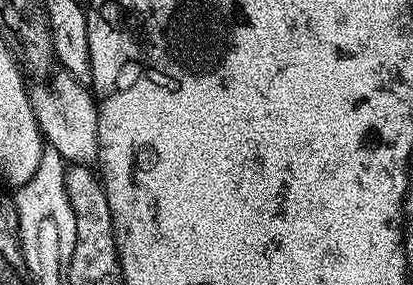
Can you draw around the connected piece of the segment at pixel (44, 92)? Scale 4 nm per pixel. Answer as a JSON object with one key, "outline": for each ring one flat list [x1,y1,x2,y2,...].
{"outline":[[56,72,47,84,33,85,30,90,32,111,38,120,40,134,47,145,58,148,65,163,91,167,100,157,98,144,98,112,91,91,74,75]]}

